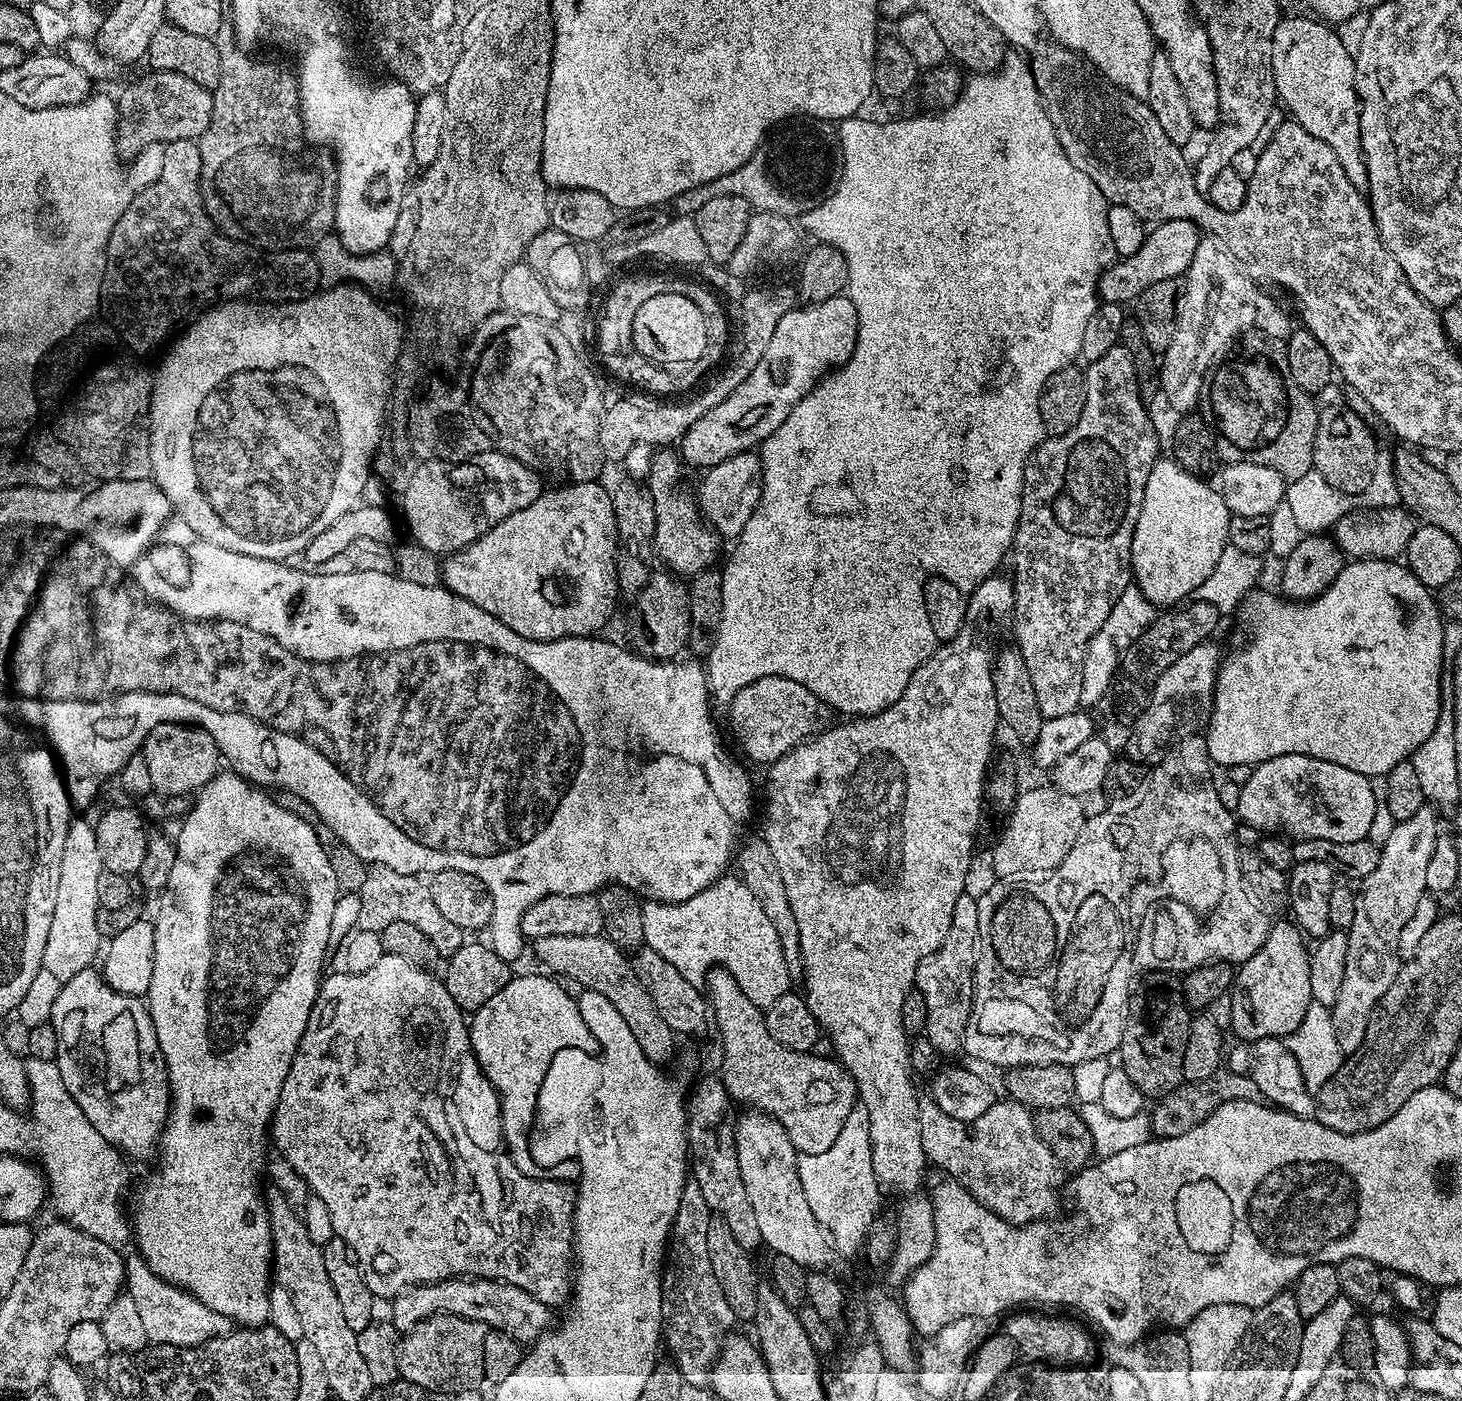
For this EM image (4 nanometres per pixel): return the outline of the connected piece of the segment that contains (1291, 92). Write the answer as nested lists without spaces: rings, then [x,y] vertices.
[[[1285,15],[1274,30],[1272,73],[1276,95],[1279,103],[1292,111],[1291,119],[1310,130],[1314,138],[1322,138],[1322,142],[1334,150],[1342,170],[1346,170],[1346,178],[1350,178],[1356,188],[1364,190],[1368,186],[1368,171],[1360,141],[1356,62],[1346,54],[1336,30],[1327,23],[1312,20]]]

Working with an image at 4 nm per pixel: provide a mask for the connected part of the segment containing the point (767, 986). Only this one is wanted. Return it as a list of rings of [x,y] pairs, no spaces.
[[[732,874],[721,876],[716,883],[710,885],[706,890],[699,892],[694,898],[681,904],[661,904],[658,900],[648,900],[642,910],[642,934],[647,951],[662,954],[662,958],[666,958],[666,962],[670,962],[670,966],[674,966],[674,970],[678,970],[678,974],[682,974],[682,978],[693,979],[692,960],[697,960],[700,964],[712,964],[708,966],[719,966],[726,969],[735,978],[738,986],[742,986],[742,994],[746,994],[746,998],[750,998],[750,1002],[754,1002],[754,1006],[758,1006],[762,1010],[774,1006],[774,1002],[778,1002],[778,998],[782,998],[790,990],[791,984],[788,983],[793,983],[794,980],[786,966],[786,954],[782,954],[782,942],[778,940],[778,930],[774,930],[774,926],[770,923],[770,918],[766,918],[762,906],[758,906],[758,898],[754,898],[754,894],[750,894],[750,890],[744,885],[743,880]]]

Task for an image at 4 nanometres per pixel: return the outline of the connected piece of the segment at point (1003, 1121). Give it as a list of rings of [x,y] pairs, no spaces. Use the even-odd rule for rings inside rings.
[[[930,1098],[921,1099],[920,1125],[924,1155],[941,1168],[941,1173],[958,1181],[979,1204],[985,1204],[994,1214],[1001,1216],[1008,1224],[1023,1226],[1035,1220],[1046,1220],[1057,1215],[1060,1208],[1060,1183],[1064,1176],[1062,1165],[1055,1154],[1042,1142],[1036,1129],[1033,1113],[1014,1100],[1001,1099],[982,1118],[974,1118],[969,1124],[950,1118]]]

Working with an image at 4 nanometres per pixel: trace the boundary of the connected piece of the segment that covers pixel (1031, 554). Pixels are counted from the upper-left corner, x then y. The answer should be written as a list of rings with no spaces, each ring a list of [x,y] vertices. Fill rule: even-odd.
[[[1118,343],[1118,344],[1115,344],[1115,346],[1113,346],[1113,348],[1111,348],[1111,349],[1110,349],[1110,350],[1106,350],[1106,354],[1102,354],[1102,358],[1098,358],[1098,359],[1097,359],[1097,360],[1093,360],[1093,361],[1091,361],[1091,363],[1089,363],[1089,364],[1088,364],[1088,365],[1087,365],[1087,367],[1085,367],[1085,368],[1084,368],[1084,369],[1083,369],[1083,373],[1084,373],[1084,381],[1085,381],[1085,382],[1086,382],[1086,406],[1082,406],[1082,418],[1078,418],[1078,422],[1077,422],[1077,423],[1076,423],[1076,425],[1075,425],[1075,426],[1073,426],[1073,428],[1072,428],[1072,429],[1070,429],[1070,431],[1069,431],[1069,432],[1067,432],[1067,433],[1066,433],[1066,434],[1062,434],[1062,435],[1061,435],[1061,436],[1048,436],[1048,437],[1047,437],[1047,438],[1045,438],[1045,439],[1043,439],[1043,440],[1041,440],[1041,442],[1040,442],[1040,445],[1039,445],[1039,446],[1038,446],[1038,447],[1036,447],[1036,450],[1035,450],[1035,452],[1033,452],[1033,453],[1032,453],[1032,458],[1031,458],[1031,461],[1030,461],[1030,467],[1029,467],[1029,469],[1028,469],[1028,471],[1027,471],[1027,472],[1025,472],[1025,473],[1024,473],[1024,489],[1023,489],[1023,490],[1022,490],[1022,510],[1021,510],[1021,511],[1020,511],[1020,517],[1019,517],[1019,518],[1018,518],[1018,526],[1017,526],[1017,527],[1016,527],[1016,536],[1015,536],[1015,537],[1014,537],[1014,538],[1013,538],[1013,539],[1012,539],[1012,546],[1011,546],[1011,549],[1010,549],[1010,564],[1011,564],[1011,560],[1012,560],[1012,564],[1013,564],[1013,566],[1014,566],[1014,567],[1016,567],[1016,576],[1015,576],[1015,575],[1014,575],[1014,583],[1013,583],[1013,585],[1012,585],[1012,589],[1013,589],[1013,590],[1014,590],[1014,602],[1015,602],[1015,603],[1016,603],[1016,605],[1015,605],[1015,606],[1013,606],[1013,608],[1012,608],[1012,611],[1011,611],[1011,613],[1010,613],[1010,619],[1012,619],[1012,628],[1013,628],[1013,630],[1014,630],[1014,631],[1016,631],[1016,640],[1014,640],[1014,644],[1015,644],[1015,647],[1017,647],[1017,648],[1019,648],[1019,650],[1020,650],[1020,653],[1021,653],[1021,654],[1022,654],[1022,658],[1026,658],[1026,670],[1030,670],[1030,683],[1031,683],[1031,684],[1032,684],[1032,685],[1034,685],[1034,694],[1035,694],[1035,695],[1036,695],[1036,697],[1038,697],[1038,710],[1042,710],[1042,714],[1043,714],[1043,715],[1044,715],[1044,718],[1045,718],[1045,720],[1049,720],[1049,719],[1050,719],[1050,718],[1062,718],[1062,714],[1070,714],[1070,713],[1071,713],[1071,712],[1074,712],[1074,711],[1077,711],[1077,709],[1079,709],[1079,708],[1080,708],[1080,707],[1081,707],[1081,705],[1080,705],[1080,702],[1079,702],[1079,698],[1080,698],[1080,697],[1081,697],[1081,687],[1082,687],[1082,678],[1083,678],[1083,659],[1084,659],[1084,658],[1086,658],[1086,650],[1087,650],[1087,644],[1088,644],[1088,643],[1089,643],[1089,642],[1090,642],[1090,638],[1094,638],[1094,637],[1095,637],[1095,636],[1096,636],[1096,635],[1097,635],[1097,634],[1098,634],[1098,630],[1099,630],[1099,629],[1100,629],[1100,627],[1101,627],[1101,626],[1102,626],[1102,622],[1106,622],[1106,618],[1107,618],[1107,616],[1109,616],[1109,614],[1110,614],[1110,610],[1114,610],[1114,602],[1118,602],[1118,598],[1119,598],[1119,597],[1120,597],[1120,595],[1121,595],[1121,594],[1122,594],[1122,590],[1126,590],[1126,589],[1127,589],[1127,588],[1129,588],[1129,586],[1130,586],[1130,585],[1131,585],[1131,584],[1132,584],[1132,583],[1133,583],[1133,580],[1134,580],[1134,577],[1133,577],[1133,574],[1132,574],[1132,535],[1133,535],[1133,534],[1134,534],[1134,526],[1135,526],[1135,525],[1136,525],[1136,523],[1137,523],[1137,522],[1138,522],[1138,514],[1139,514],[1139,513],[1140,513],[1140,507],[1141,507],[1141,506],[1142,506],[1142,498],[1143,498],[1143,497],[1144,497],[1144,495],[1145,495],[1145,494],[1146,494],[1146,478],[1150,478],[1150,470],[1151,470],[1151,469],[1152,469],[1152,467],[1154,467],[1154,466],[1155,466],[1155,464],[1156,464],[1156,461],[1157,461],[1157,460],[1159,460],[1159,459],[1161,459],[1161,456],[1162,456],[1162,452],[1160,452],[1160,440],[1159,440],[1159,438],[1158,438],[1158,437],[1156,437],[1156,428],[1155,428],[1155,426],[1154,426],[1154,425],[1152,425],[1152,420],[1151,420],[1151,418],[1150,418],[1150,417],[1148,417],[1148,412],[1150,412],[1150,408],[1149,408],[1149,405],[1147,405],[1147,404],[1144,404],[1144,403],[1143,403],[1143,402],[1142,402],[1142,398],[1140,398],[1140,397],[1139,397],[1139,384],[1140,384],[1140,381],[1141,381],[1141,380],[1140,380],[1140,379],[1139,379],[1139,377],[1137,377],[1137,376],[1136,376],[1136,372],[1135,372],[1135,366],[1134,366],[1134,362],[1133,362],[1133,361],[1132,361],[1132,358],[1131,358],[1131,355],[1130,355],[1130,353],[1128,353],[1128,352],[1127,352],[1127,350],[1126,350],[1126,349],[1125,349],[1125,348],[1124,348],[1124,347],[1123,347],[1123,345],[1122,345],[1122,344],[1121,344],[1121,343]]]

